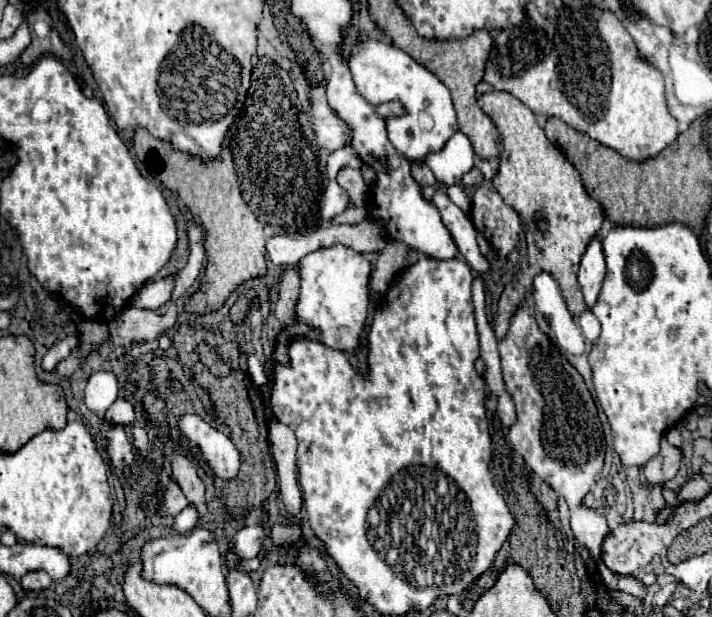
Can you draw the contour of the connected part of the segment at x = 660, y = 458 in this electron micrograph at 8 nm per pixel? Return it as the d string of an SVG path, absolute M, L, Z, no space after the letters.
M662 437L660 453L644 465L644 475L652 485L664 485L678 473L680 461L682 461L682 451L670 445L666 437Z

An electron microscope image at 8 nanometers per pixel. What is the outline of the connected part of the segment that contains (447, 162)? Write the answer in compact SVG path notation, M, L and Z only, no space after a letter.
M458 131L446 141L442 153L434 153L426 159L426 165L434 171L436 179L446 185L460 183L462 175L468 173L474 165L474 151L468 137Z

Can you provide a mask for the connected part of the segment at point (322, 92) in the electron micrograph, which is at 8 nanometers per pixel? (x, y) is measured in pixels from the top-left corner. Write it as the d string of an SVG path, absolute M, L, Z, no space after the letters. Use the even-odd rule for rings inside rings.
M324 85L312 87L310 111L312 111L314 133L316 133L316 139L318 139L322 149L332 153L332 151L348 145L350 129L328 107L328 103L326 103L326 87Z

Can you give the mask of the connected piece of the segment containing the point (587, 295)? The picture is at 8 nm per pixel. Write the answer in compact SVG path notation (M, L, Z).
M596 235L586 247L578 271L578 283L582 287L584 301L588 307L596 303L604 275L606 275L606 261L602 253L602 239Z

